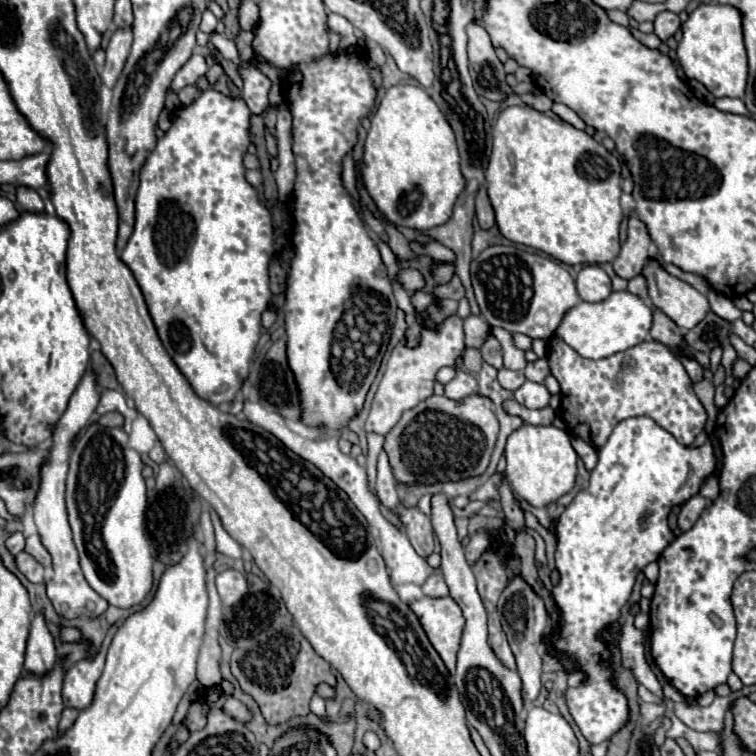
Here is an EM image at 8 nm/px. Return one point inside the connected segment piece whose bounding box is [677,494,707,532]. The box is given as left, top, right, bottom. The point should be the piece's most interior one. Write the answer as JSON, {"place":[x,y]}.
{"place":[690,511]}

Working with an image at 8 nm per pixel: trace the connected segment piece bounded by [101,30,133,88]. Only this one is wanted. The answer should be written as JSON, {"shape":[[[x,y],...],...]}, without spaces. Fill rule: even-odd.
{"shape":[[[115,30],[115,34],[111,36],[109,46],[105,48],[107,60],[105,60],[105,66],[103,66],[103,72],[101,72],[101,80],[107,88],[113,88],[115,82],[119,80],[123,66],[125,66],[125,60],[129,56],[131,40],[133,40],[131,30]]]}

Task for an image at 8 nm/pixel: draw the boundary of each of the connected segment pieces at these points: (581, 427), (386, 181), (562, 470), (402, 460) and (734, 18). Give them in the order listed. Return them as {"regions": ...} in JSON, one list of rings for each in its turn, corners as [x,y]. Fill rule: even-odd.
{"regions":[[[[551,336],[547,344],[549,344],[551,374],[557,378],[559,386],[561,386],[561,416],[567,426],[567,432],[575,438],[581,438],[589,446],[601,448],[609,440],[613,428],[621,420],[631,418],[631,416],[653,418],[661,428],[671,432],[685,446],[693,444],[695,436],[703,430],[705,420],[707,420],[707,412],[705,412],[703,404],[699,402],[697,394],[693,392],[693,382],[691,382],[687,370],[683,368],[679,358],[671,352],[671,348],[665,348],[665,344],[655,342],[655,340],[645,340],[625,352],[617,352],[617,354],[603,358],[603,360],[581,358],[573,348],[569,348],[557,336]]],[[[397,84],[385,92],[371,116],[361,172],[375,206],[395,226],[427,230],[449,220],[465,180],[459,170],[453,130],[427,90]]],[[[523,424],[521,428],[517,428],[507,438],[505,458],[507,458],[505,478],[509,480],[511,490],[517,496],[525,498],[531,506],[551,504],[563,494],[567,494],[575,484],[577,452],[571,446],[569,434],[553,424],[549,426]]],[[[473,394],[455,402],[445,396],[433,396],[431,404],[421,402],[417,408],[401,416],[391,432],[385,434],[383,450],[389,456],[389,464],[399,486],[459,482],[485,472],[497,432],[499,424],[489,398]],[[427,410],[433,410],[433,418],[427,418]]],[[[723,4],[697,6],[681,26],[683,38],[677,46],[677,58],[687,78],[701,82],[715,98],[741,98],[747,84],[747,52],[741,32],[741,12]]]]}

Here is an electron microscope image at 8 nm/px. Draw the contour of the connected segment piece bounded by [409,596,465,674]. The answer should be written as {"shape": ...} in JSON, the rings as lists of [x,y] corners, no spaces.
{"shape":[[[423,596],[409,604],[411,610],[421,620],[423,630],[429,636],[429,642],[439,652],[441,660],[449,668],[449,674],[455,672],[455,654],[459,650],[461,630],[463,630],[463,616],[461,608],[453,602],[451,596],[445,598],[429,598]]]}

